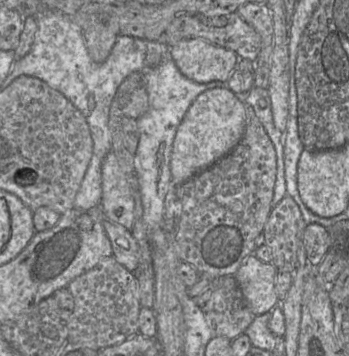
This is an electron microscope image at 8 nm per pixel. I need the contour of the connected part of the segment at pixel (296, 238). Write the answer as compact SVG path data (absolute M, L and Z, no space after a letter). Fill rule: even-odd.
M288 194L272 208L262 233L272 253L271 263L278 271L295 272L297 250L306 225L298 205Z

